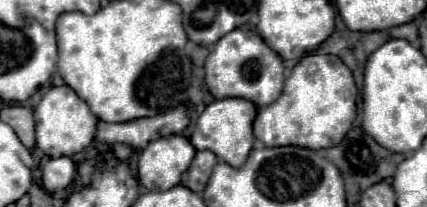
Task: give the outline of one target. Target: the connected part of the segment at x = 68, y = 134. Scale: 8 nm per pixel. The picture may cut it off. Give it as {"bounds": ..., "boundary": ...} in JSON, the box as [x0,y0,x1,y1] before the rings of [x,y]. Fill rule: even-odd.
{"bounds":[35,86,97,158],"boundary":[[[53,86],[35,108],[35,132],[37,132],[37,148],[43,150],[51,158],[73,156],[85,150],[95,138],[97,118],[91,114],[89,106],[71,90],[69,86]]]}

